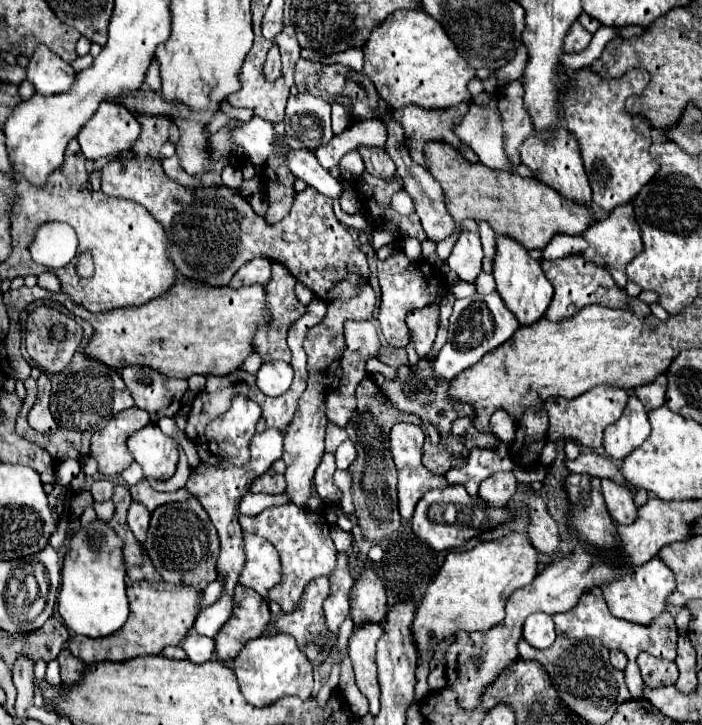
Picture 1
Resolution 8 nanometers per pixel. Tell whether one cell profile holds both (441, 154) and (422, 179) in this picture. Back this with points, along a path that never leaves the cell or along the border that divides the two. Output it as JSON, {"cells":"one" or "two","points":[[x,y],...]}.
{"cells":"two","points":[[427,167],[430,174],[442,185],[446,195],[445,201],[448,212],[459,224]]}

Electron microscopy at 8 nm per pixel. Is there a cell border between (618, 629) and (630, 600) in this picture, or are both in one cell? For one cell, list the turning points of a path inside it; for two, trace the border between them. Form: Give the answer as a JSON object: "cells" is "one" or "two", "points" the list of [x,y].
{"cells":"two","points":[[603,597],[606,600],[606,604],[608,604],[610,612],[616,618],[627,620],[629,623],[639,624],[641,627],[651,627],[669,609]]}

